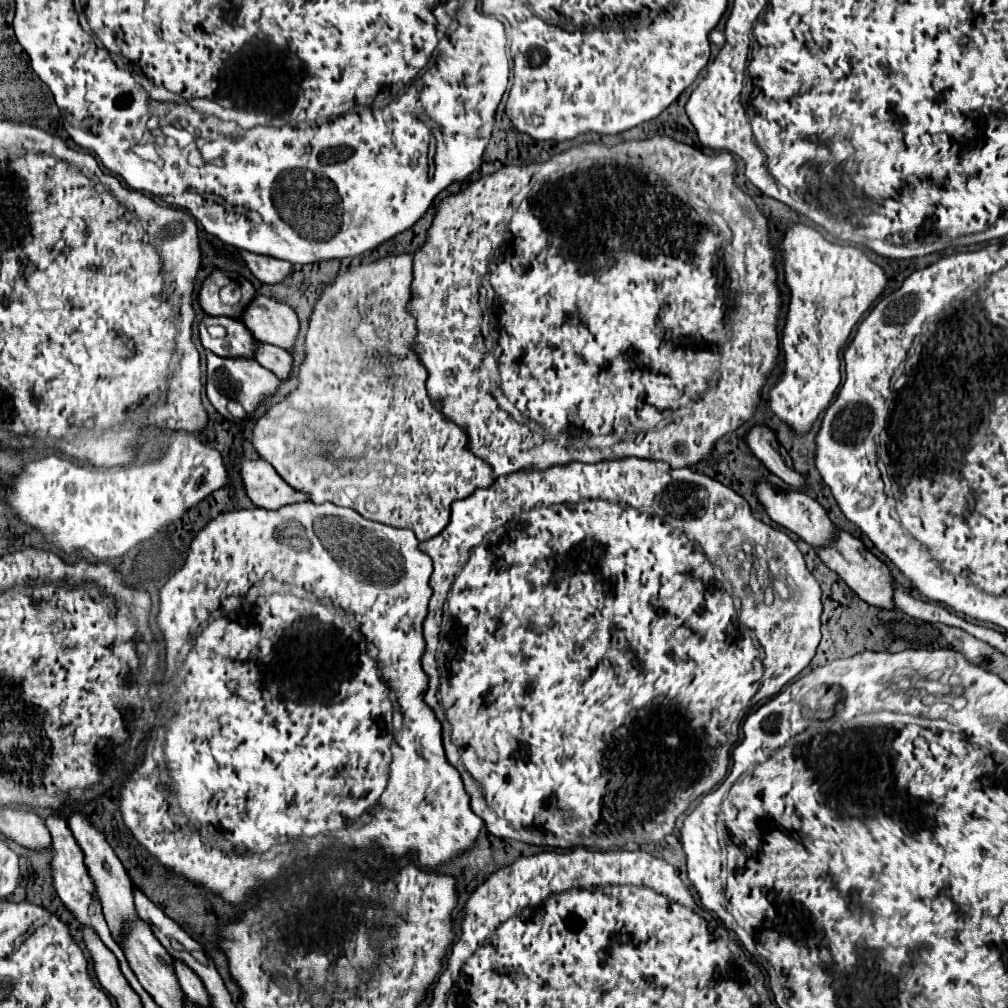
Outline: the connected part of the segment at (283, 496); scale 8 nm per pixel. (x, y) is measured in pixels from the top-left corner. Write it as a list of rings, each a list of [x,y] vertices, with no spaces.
[[[242,459],[240,461],[240,477],[244,481],[246,493],[256,507],[278,509],[288,503],[306,501],[304,493],[294,491],[270,463],[262,459]]]

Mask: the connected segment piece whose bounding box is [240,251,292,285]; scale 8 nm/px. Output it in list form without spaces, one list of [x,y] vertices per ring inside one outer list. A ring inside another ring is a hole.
[[[240,251],[240,255],[246,261],[252,275],[256,279],[260,279],[262,283],[270,283],[270,285],[280,283],[292,267],[288,261],[266,257],[266,255],[256,255],[256,253],[248,253],[248,251]]]

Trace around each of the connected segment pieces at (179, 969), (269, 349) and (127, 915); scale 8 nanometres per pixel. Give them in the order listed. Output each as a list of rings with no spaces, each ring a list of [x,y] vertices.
[[[174,959],[174,973],[176,979],[184,991],[184,995],[196,1003],[196,1005],[204,1005],[208,1007],[208,995],[204,995],[204,985],[200,983],[200,979],[196,977],[196,973],[192,973],[192,969],[188,969],[182,961]]]
[[[258,341],[256,347],[254,347],[254,357],[256,357],[256,361],[262,367],[270,369],[280,379],[286,379],[290,375],[290,371],[292,371],[292,357],[290,357],[290,353],[286,349],[276,347],[276,345]]]
[[[74,811],[72,815],[68,815],[66,819],[68,823],[68,829],[72,831],[78,847],[82,849],[84,853],[84,865],[92,877],[92,883],[94,883],[94,889],[98,893],[98,899],[102,903],[102,911],[104,911],[104,917],[108,921],[108,927],[112,931],[112,937],[118,941],[118,935],[122,931],[122,925],[126,921],[132,921],[136,919],[136,909],[134,909],[134,899],[132,899],[132,881],[130,877],[126,875],[120,859],[116,857],[116,853],[112,851],[112,847],[108,845],[106,837],[86,819],[84,813],[80,811]]]

